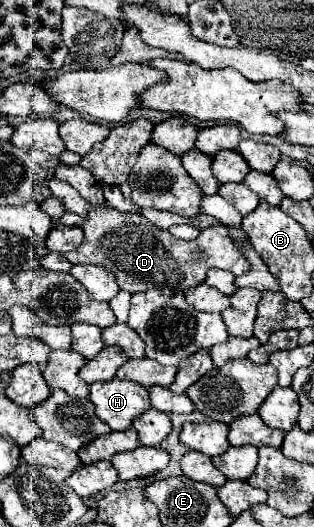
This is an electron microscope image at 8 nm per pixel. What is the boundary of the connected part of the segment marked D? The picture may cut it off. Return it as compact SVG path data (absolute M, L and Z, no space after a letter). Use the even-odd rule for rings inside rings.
M59 165L55 177L75 187L83 199L95 205L95 209L89 211L87 219L81 219L75 213L65 213L61 219L57 219L57 223L61 225L79 225L85 231L83 243L65 257L73 265L103 265L117 277L119 289L139 293L153 285L153 287L175 287L185 291L203 283L209 269L225 269L231 271L235 277L249 271L249 261L237 251L233 241L227 237L223 225L207 227L195 241L181 241L173 237L169 231L157 229L141 215L101 207L99 203L103 203L103 191L95 183L91 171L79 165Z

